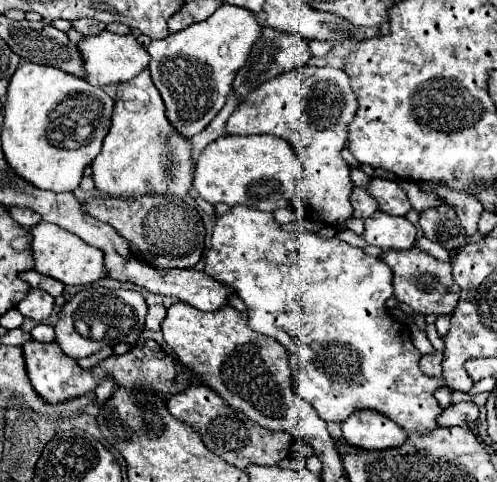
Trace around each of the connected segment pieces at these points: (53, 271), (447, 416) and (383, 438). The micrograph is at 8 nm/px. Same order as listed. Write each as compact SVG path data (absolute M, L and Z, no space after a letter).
M38 223L32 231L32 253L34 253L34 271L40 275L54 277L62 281L64 285L90 285L100 281L102 277L108 277L108 271L104 267L104 253L88 243L84 243L78 235L54 225L54 223Z
M464 401L464 403L456 403L454 407L446 409L440 417L438 423L442 427L452 427L452 425L468 425L468 423L476 423L478 421L478 407L472 401Z
M356 411L342 423L344 443L366 451L400 447L406 437L408 435L400 425L376 411Z

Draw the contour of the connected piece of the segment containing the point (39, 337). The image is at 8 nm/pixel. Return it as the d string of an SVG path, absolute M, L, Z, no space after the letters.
M46 323L36 325L36 327L30 331L30 335L32 335L32 339L36 339L36 341L40 341L40 343L52 343L52 341L54 341L54 329L52 329L50 325L46 325Z

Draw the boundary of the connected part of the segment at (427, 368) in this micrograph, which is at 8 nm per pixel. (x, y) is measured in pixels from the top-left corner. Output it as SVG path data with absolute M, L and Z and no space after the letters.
M433 350L430 354L422 355L419 366L430 377L442 377L443 353Z

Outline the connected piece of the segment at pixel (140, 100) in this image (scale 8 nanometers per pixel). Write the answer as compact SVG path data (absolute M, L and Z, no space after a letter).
M150 71L136 75L136 79L128 83L120 83L116 91L116 107L112 113L112 127L102 143L100 155L92 163L92 177L96 189L114 197L142 197L142 195L176 195L184 197L192 187L192 159L190 159L190 143L184 139L166 119L164 103L150 79Z

